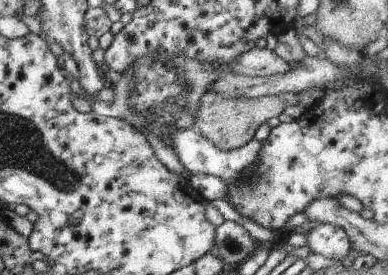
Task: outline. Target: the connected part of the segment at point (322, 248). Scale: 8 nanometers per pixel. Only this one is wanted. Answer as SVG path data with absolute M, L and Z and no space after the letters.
M330 223L318 224L305 237L311 252L326 258L343 259L352 247L346 231Z

